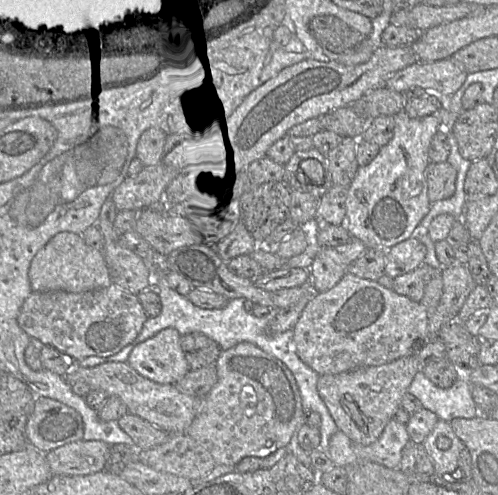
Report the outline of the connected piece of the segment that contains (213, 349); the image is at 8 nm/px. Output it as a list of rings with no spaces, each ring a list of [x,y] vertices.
[[[199,333],[183,336],[180,344],[190,371],[214,364],[222,352],[214,340]]]

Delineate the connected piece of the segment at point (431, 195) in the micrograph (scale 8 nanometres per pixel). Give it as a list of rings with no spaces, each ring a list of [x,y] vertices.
[[[430,162],[425,170],[428,198],[430,203],[446,200],[456,190],[457,172],[448,162]]]

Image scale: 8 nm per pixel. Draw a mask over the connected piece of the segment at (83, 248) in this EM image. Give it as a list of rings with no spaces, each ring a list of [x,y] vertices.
[[[60,232],[51,238],[32,259],[28,275],[33,292],[63,290],[80,293],[112,284],[102,251],[88,246],[82,235],[73,232]]]

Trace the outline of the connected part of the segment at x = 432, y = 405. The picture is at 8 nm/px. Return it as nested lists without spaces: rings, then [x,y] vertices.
[[[421,370],[414,376],[408,393],[415,396],[424,409],[435,413],[439,420],[471,419],[482,414],[472,398],[472,384],[466,376],[458,378],[449,388],[433,384]]]

